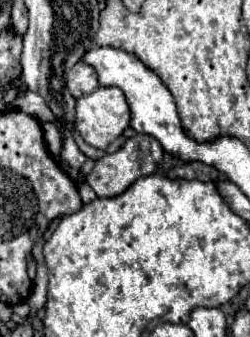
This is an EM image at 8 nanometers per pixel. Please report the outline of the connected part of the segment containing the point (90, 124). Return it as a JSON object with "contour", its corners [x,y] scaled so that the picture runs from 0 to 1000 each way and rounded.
{"contour":[[[392,258],[304,306],[304,389],[384,442],[424,442],[512,371],[520,323],[472,258]]]}

